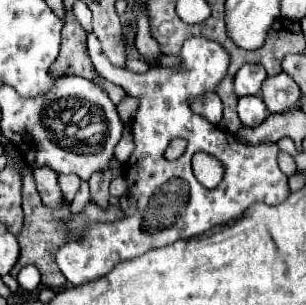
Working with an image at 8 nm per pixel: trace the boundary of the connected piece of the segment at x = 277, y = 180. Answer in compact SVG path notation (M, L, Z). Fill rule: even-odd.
M89 33L87 51L93 67L103 79L123 87L127 95L137 95L141 99L137 115L131 123L135 155L131 155L125 165L125 179L129 191L139 201L139 209L135 215L121 221L91 225L85 237L69 241L59 249L57 265L71 285L85 285L93 279L105 277L121 261L135 259L151 249L171 245L179 239L197 237L215 225L225 225L241 217L253 203L263 201L267 205L277 205L287 199L287 175L277 165L279 147L275 143L257 147L237 143L233 133L219 129L201 115L195 115L189 107L189 97L215 91L227 73L229 55L219 43L205 37L191 37L181 49L181 69L151 67L145 73L131 73L111 65L103 55L101 41L97 41L93 33ZM175 137L187 139L189 145L179 159L167 161L163 151ZM197 151L215 155L225 165L225 177L217 189L207 191L195 179L191 171L191 157Z

